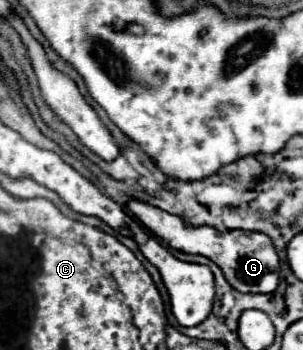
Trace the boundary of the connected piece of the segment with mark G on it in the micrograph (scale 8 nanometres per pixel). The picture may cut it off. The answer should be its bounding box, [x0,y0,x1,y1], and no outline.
[127,200,279,292]

